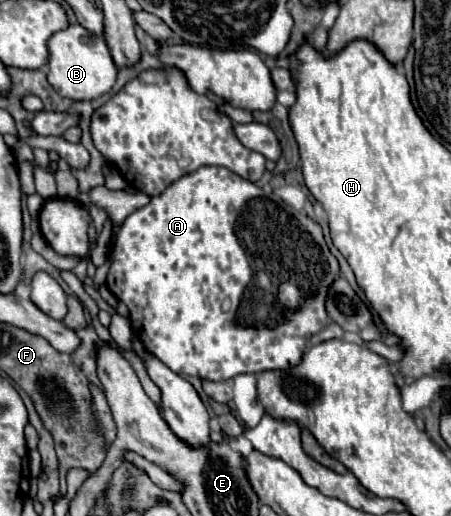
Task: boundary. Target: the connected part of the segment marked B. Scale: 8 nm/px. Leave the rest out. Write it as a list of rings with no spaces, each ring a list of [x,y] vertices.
[[[71,25],[69,29],[55,33],[49,39],[49,53],[51,57],[47,63],[49,67],[47,77],[53,89],[57,89],[57,93],[61,93],[63,97],[69,97],[75,101],[91,101],[109,93],[111,87],[115,85],[117,67],[111,59],[105,39],[89,33],[81,25]]]

